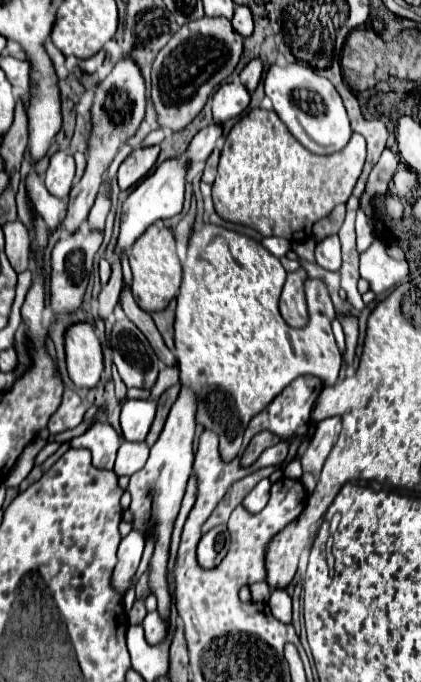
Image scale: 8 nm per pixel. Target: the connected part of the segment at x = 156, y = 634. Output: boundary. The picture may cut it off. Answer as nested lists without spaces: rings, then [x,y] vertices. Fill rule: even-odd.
[[[149,612],[149,614],[145,616],[145,620],[143,620],[141,626],[143,626],[143,630],[145,630],[145,640],[147,640],[147,644],[151,644],[151,646],[159,644],[159,642],[165,638],[165,634],[167,634],[167,626],[165,626],[165,622],[159,618],[157,612]]]

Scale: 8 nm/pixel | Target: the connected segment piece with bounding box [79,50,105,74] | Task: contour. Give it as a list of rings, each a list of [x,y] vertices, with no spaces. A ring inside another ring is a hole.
[[[105,50],[97,52],[95,56],[91,56],[91,58],[87,58],[87,60],[81,60],[81,62],[79,62],[79,66],[81,66],[85,72],[93,74],[93,72],[103,64],[103,60],[105,60]]]

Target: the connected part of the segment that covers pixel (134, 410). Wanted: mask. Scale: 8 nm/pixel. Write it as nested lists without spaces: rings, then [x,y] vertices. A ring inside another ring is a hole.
[[[127,400],[121,410],[121,430],[129,442],[145,442],[155,420],[155,400]]]

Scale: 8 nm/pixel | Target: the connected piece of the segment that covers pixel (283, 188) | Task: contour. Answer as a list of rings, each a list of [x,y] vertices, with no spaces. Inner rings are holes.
[[[249,110],[227,134],[219,160],[219,174],[213,182],[215,210],[223,220],[255,228],[263,236],[281,236],[289,242],[305,240],[311,236],[311,228],[317,220],[325,218],[337,204],[347,202],[363,170],[366,152],[365,138],[353,132],[349,144],[343,150],[329,156],[317,156],[305,150],[305,146],[295,140],[295,136],[287,130],[287,126],[273,110]]]

